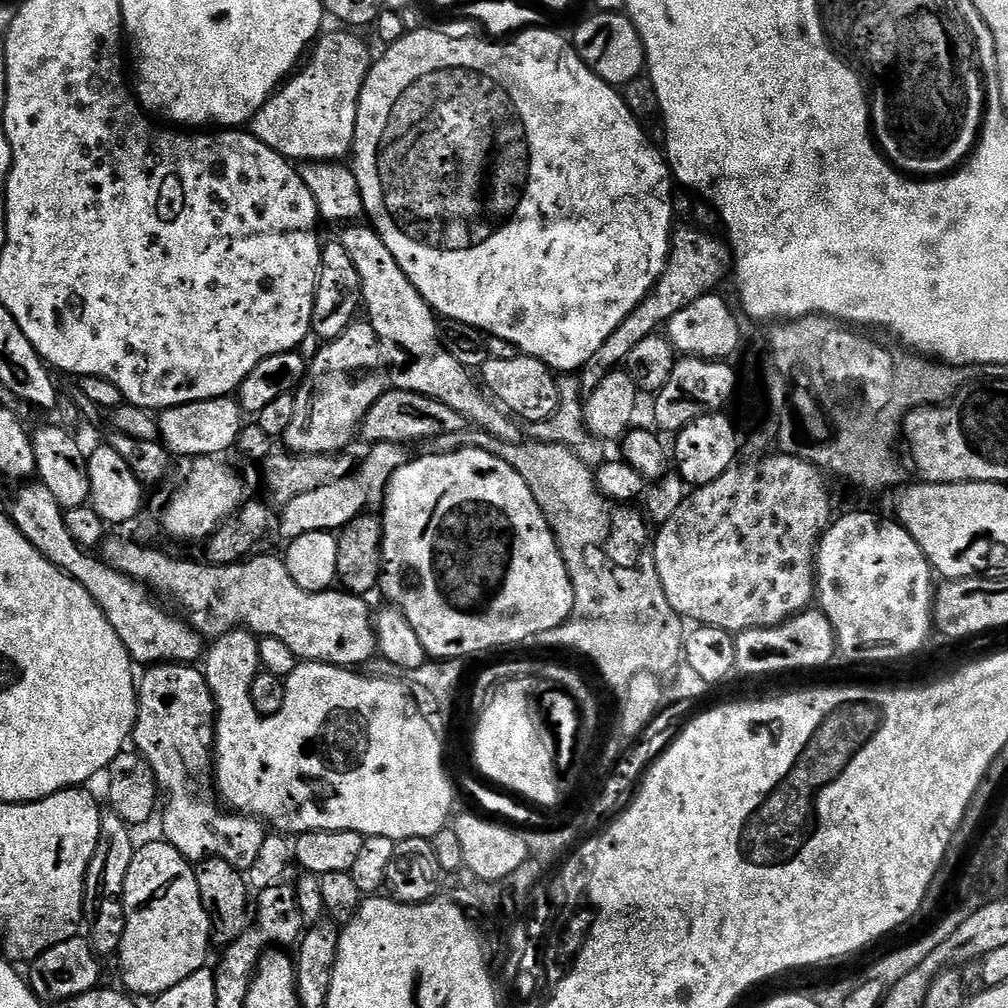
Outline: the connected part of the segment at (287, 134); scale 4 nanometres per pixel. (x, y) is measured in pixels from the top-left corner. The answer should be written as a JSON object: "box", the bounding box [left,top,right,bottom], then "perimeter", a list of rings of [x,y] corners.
{"box":[252,31,374,162],"perimeter":[[[325,31],[315,41],[307,57],[308,65],[306,60],[303,67],[252,115],[252,135],[287,160],[340,162],[345,159],[344,155],[352,152],[352,143],[356,141],[358,102],[368,69],[374,63],[374,52],[372,56],[367,42],[355,36],[352,33],[355,31],[340,31],[344,32]]]}

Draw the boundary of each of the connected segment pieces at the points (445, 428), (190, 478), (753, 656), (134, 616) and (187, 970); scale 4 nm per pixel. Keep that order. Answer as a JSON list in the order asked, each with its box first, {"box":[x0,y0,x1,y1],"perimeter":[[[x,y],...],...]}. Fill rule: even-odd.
[{"box":[358,386,469,446],"perimeter":[[[392,386],[382,394],[382,398],[378,398],[378,402],[374,402],[374,406],[370,406],[370,410],[362,418],[358,436],[359,439],[368,440],[369,445],[412,446],[415,440],[458,434],[466,428],[469,429],[469,426],[469,420],[464,415],[451,409],[444,402]]]},{"box":[160,456,245,541],"perimeter":[[[198,456],[191,461],[180,489],[168,500],[160,524],[172,540],[207,541],[223,520],[228,519],[245,503],[244,480],[227,464],[227,459]]]},{"box":[735,610,838,676],"perimeter":[[[805,610],[778,626],[748,628],[735,633],[736,672],[744,676],[772,676],[775,672],[800,672],[803,668],[824,668],[838,656],[836,634],[821,610]]]},{"box":[6,482,205,666],"perimeter":[[[24,482],[13,488],[16,489],[6,505],[12,525],[28,539],[34,550],[38,550],[38,554],[74,578],[74,582],[78,582],[78,586],[82,586],[82,590],[94,598],[110,626],[114,626],[114,634],[118,634],[122,646],[126,646],[128,655],[137,665],[151,666],[165,662],[195,665],[205,655],[205,637],[187,620],[179,615],[171,616],[145,585],[114,570],[99,555],[86,550],[74,542],[74,538],[70,538],[70,530],[64,521],[65,509],[61,508],[58,498],[54,498],[54,494],[50,494],[44,484]]]},{"box":[118,838,212,998],"perimeter":[[[157,838],[153,844],[143,845],[141,843],[137,847],[134,858],[130,862],[130,870],[124,879],[124,921],[126,922],[126,930],[124,931],[124,937],[120,943],[118,953],[118,959],[120,959],[120,976],[124,979],[125,986],[123,985],[123,987],[137,997],[148,996],[147,998],[155,998],[161,996],[166,990],[170,990],[170,986],[178,986],[178,982],[182,982],[182,978],[190,978],[190,974],[194,974],[198,969],[205,967],[209,963],[208,948],[210,949],[212,923],[208,921],[208,911],[204,908],[204,903],[200,897],[195,867],[193,867],[181,852],[174,850],[172,844],[165,842],[163,839]]]}]

